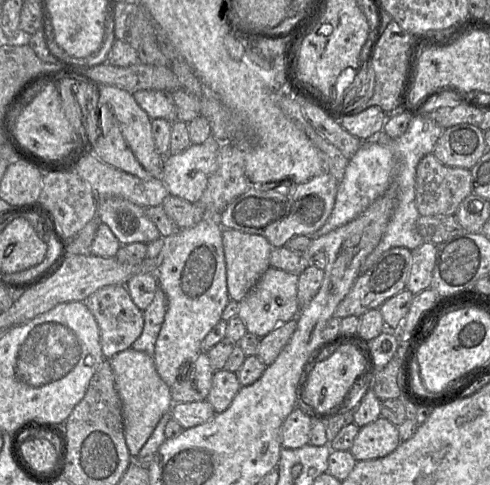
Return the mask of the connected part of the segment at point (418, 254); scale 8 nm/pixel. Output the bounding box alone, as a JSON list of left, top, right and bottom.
[406,242,436,294]

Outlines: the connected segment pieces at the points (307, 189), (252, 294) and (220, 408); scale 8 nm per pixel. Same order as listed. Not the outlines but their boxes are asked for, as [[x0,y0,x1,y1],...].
[[217,172,338,248],[237,266,301,338],[206,369,241,414]]

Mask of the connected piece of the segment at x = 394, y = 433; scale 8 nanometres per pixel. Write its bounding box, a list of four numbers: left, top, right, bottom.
[350,416,401,461]

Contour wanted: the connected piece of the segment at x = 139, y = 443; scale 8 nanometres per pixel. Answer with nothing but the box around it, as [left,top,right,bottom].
[109,348,173,457]

